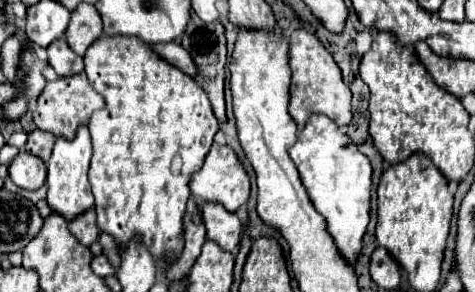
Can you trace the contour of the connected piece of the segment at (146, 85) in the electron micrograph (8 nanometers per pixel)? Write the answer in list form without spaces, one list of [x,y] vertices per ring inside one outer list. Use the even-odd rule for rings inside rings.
[[[107,36],[107,38],[99,38],[95,40],[85,56],[85,74],[89,78],[89,84],[103,96],[105,100],[105,108],[103,110],[97,110],[93,112],[93,116],[89,118],[89,132],[91,132],[91,138],[93,138],[93,160],[91,160],[91,168],[89,168],[89,182],[93,186],[93,196],[95,196],[95,210],[97,210],[97,224],[103,232],[109,232],[117,244],[125,244],[127,240],[131,240],[135,234],[141,234],[143,236],[143,242],[145,246],[151,250],[151,254],[155,256],[157,260],[157,270],[159,270],[159,276],[163,276],[165,268],[175,260],[173,256],[167,258],[163,252],[165,250],[171,250],[171,252],[181,252],[181,246],[183,246],[183,240],[181,240],[181,226],[183,226],[183,214],[185,214],[185,204],[189,200],[189,180],[191,180],[191,174],[197,172],[213,144],[213,136],[215,132],[219,130],[219,122],[217,118],[213,116],[213,110],[211,110],[211,104],[209,104],[209,98],[205,96],[205,90],[191,78],[187,76],[185,72],[181,72],[179,68],[175,68],[173,64],[161,60],[161,56],[157,56],[157,52],[151,50],[151,44],[145,44],[143,40],[133,40],[129,36]]]

